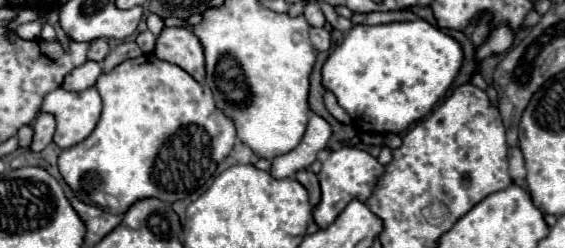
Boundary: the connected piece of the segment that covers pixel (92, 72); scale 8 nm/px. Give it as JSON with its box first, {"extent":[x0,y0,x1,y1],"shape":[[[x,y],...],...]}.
{"extent":[63,60,101,92],"shape":[[[87,60],[83,66],[77,66],[75,70],[71,70],[65,80],[63,80],[63,88],[69,92],[81,92],[87,90],[95,84],[95,80],[101,74],[101,64],[99,62],[91,62]]]}

